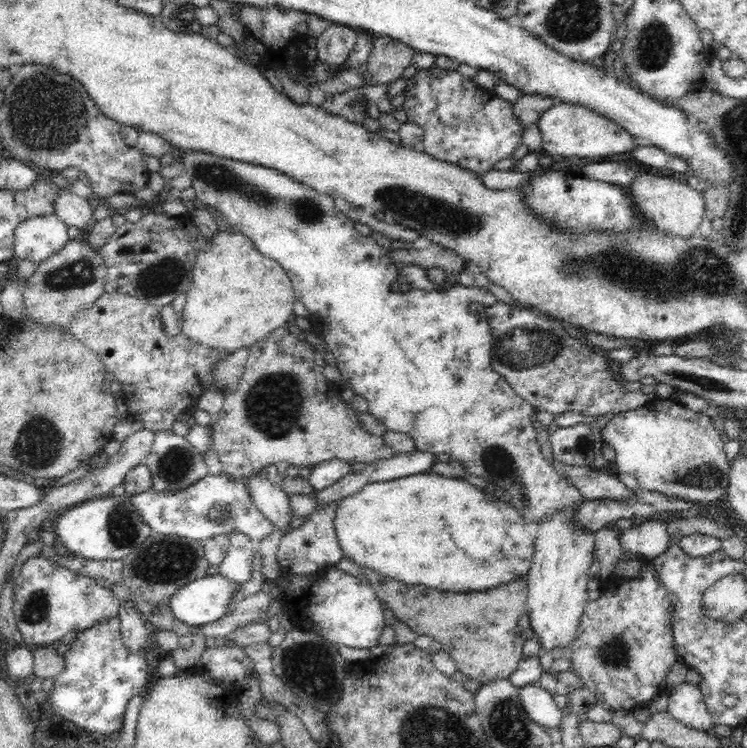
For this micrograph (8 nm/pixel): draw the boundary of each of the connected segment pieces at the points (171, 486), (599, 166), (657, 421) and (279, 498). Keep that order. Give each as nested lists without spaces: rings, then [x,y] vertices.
[[[168,429],[158,430],[155,433],[154,442],[149,453],[145,456],[144,463],[152,471],[151,488],[162,493],[179,491],[197,483],[209,473],[203,453],[196,450],[194,446],[190,446],[186,436],[178,436]]]
[[[594,162],[594,164],[586,164],[584,168],[580,168],[579,172],[590,180],[620,185],[626,189],[636,178],[637,168],[634,167],[632,170],[620,162]]]
[[[655,398],[640,408],[611,416],[610,422],[600,428],[600,445],[604,443],[615,450],[615,462],[611,468],[616,473],[624,472],[635,476],[638,481],[637,489],[696,504],[716,502],[727,495],[730,462],[723,449],[727,443],[726,432],[719,434],[710,421],[710,416],[692,411],[671,398]]]
[[[263,469],[247,478],[247,491],[251,494],[254,506],[257,506],[275,528],[283,530],[284,536],[291,529],[290,521],[293,518],[290,495],[278,485],[272,484]]]

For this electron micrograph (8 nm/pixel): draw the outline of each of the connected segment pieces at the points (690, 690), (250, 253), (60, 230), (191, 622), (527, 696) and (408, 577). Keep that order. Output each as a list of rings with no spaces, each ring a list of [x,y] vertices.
[[[681,683],[670,692],[667,714],[680,724],[706,732],[713,722],[699,685]]]
[[[232,230],[218,231],[196,257],[186,305],[182,311],[181,334],[194,344],[234,353],[238,348],[251,347],[265,340],[278,328],[292,325],[295,301],[291,280],[277,260],[266,258],[244,234]]]
[[[55,213],[22,221],[15,228],[13,238],[17,276],[29,277],[38,263],[60,251],[69,240],[68,226]]]
[[[220,574],[204,576],[180,587],[170,597],[174,618],[188,626],[200,626],[220,620],[240,584]]]
[[[532,684],[519,689],[520,700],[527,715],[548,730],[556,728],[563,717],[563,704],[540,684]]]
[[[432,472],[366,484],[339,501],[333,523],[343,556],[361,568],[372,568],[380,576],[402,584],[418,584],[440,591],[485,591],[527,576],[535,553],[532,530],[505,498],[496,498],[462,478]]]

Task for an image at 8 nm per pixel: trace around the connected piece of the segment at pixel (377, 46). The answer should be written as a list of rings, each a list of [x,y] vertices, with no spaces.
[[[376,35],[373,38],[367,60],[367,72],[372,84],[392,84],[402,77],[404,68],[412,64],[412,56],[416,50],[399,40]]]

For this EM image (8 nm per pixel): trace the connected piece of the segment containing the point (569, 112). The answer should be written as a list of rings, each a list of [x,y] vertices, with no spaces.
[[[557,102],[539,116],[537,125],[542,133],[541,150],[545,163],[548,163],[548,160],[556,160],[558,156],[596,158],[624,152],[628,154],[638,145],[646,144],[646,140],[630,136],[629,132],[620,128],[611,118],[600,116],[581,104]]]

